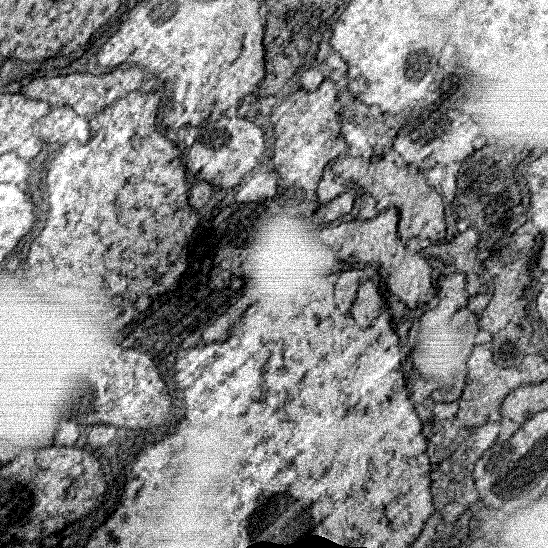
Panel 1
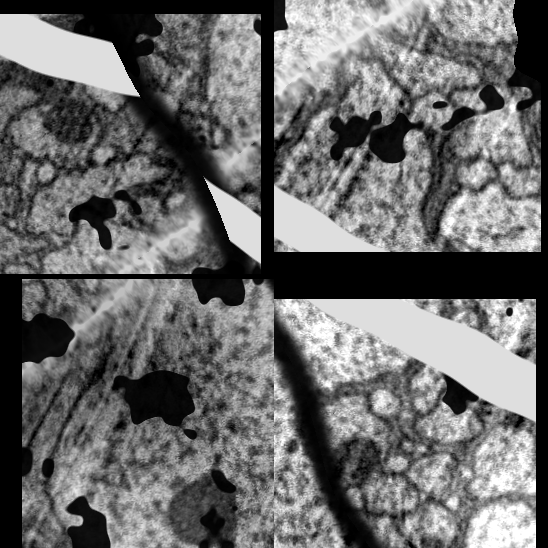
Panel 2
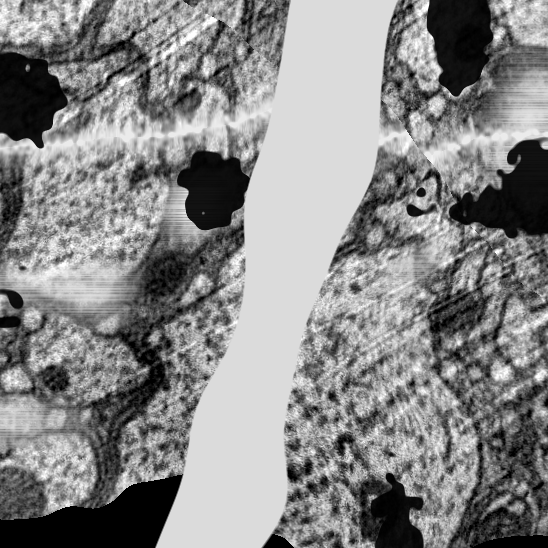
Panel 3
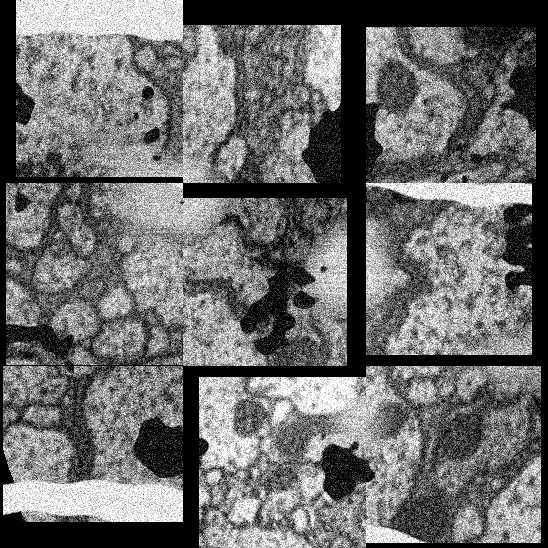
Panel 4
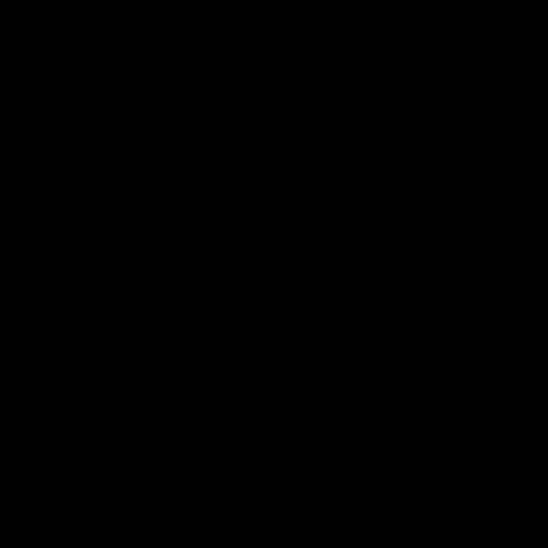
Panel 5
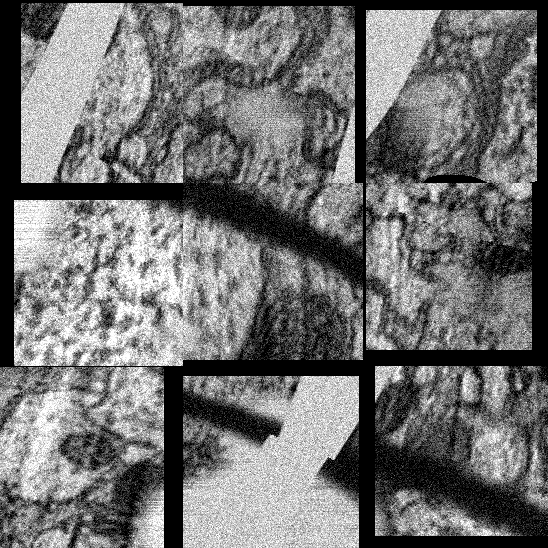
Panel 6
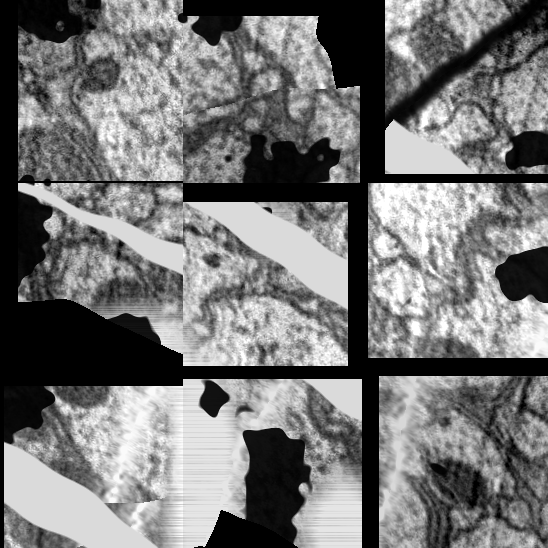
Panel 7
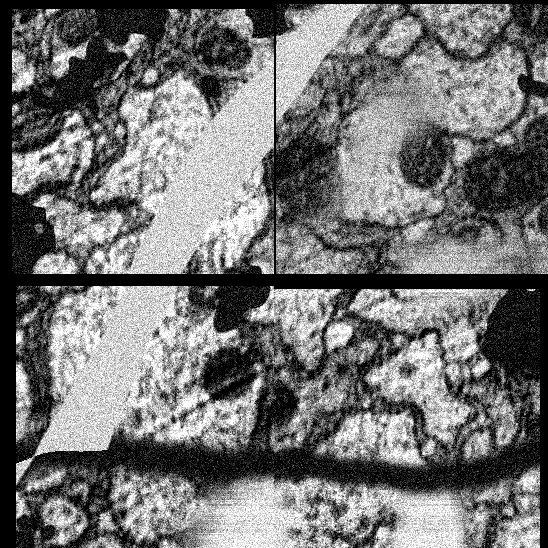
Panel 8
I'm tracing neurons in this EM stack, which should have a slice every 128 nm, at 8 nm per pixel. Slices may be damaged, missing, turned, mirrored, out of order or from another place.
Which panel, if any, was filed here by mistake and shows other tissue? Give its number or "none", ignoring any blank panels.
none

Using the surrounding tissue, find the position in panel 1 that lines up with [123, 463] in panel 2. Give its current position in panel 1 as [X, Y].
[361, 482]

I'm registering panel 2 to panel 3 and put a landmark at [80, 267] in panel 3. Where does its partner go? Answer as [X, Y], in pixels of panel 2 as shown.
[330, 353]

